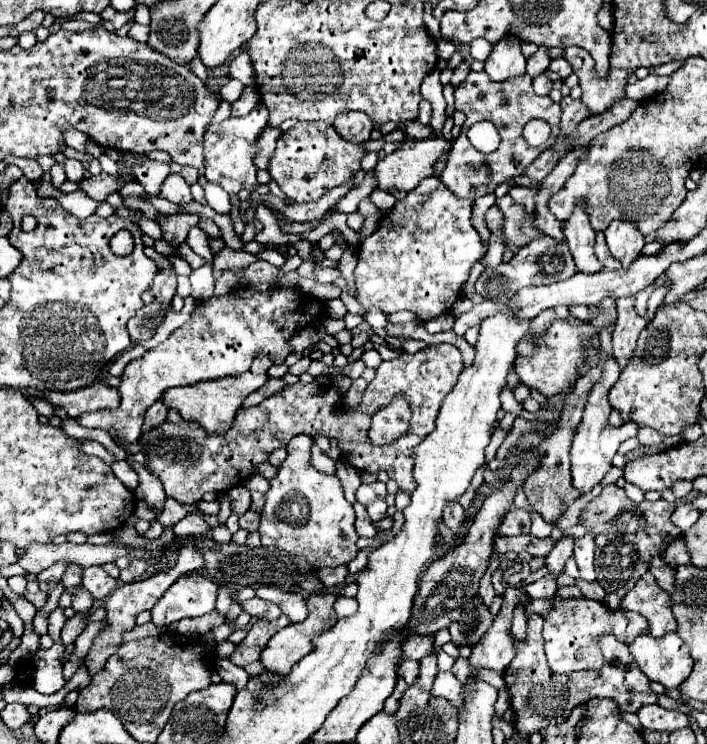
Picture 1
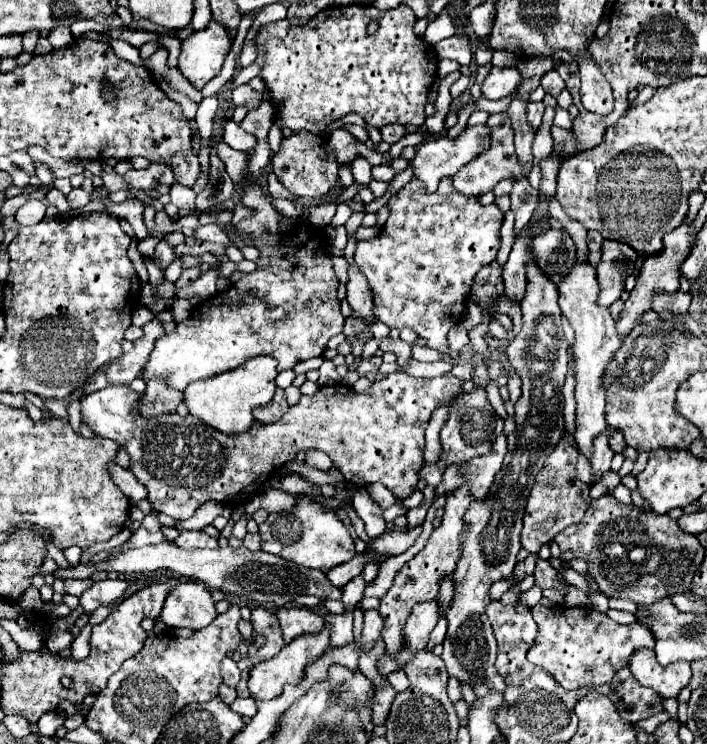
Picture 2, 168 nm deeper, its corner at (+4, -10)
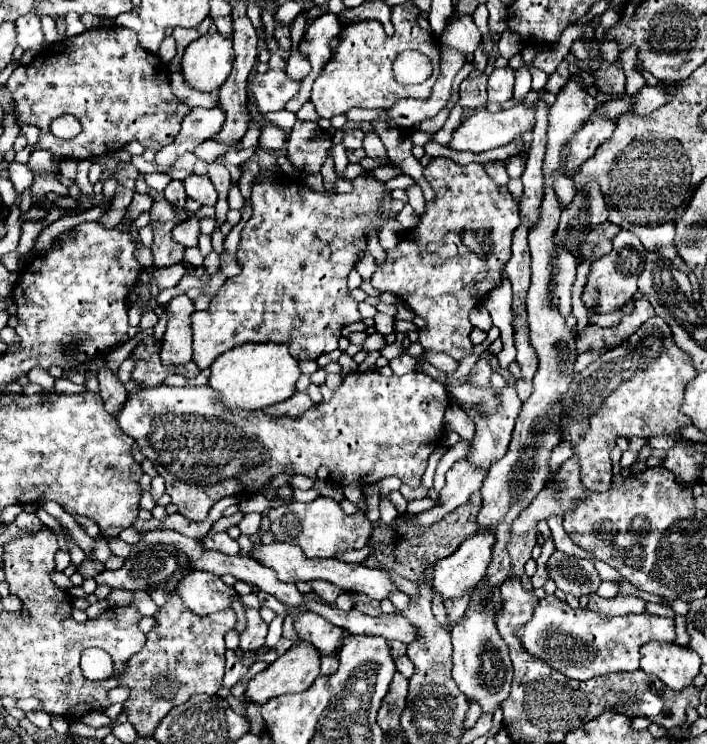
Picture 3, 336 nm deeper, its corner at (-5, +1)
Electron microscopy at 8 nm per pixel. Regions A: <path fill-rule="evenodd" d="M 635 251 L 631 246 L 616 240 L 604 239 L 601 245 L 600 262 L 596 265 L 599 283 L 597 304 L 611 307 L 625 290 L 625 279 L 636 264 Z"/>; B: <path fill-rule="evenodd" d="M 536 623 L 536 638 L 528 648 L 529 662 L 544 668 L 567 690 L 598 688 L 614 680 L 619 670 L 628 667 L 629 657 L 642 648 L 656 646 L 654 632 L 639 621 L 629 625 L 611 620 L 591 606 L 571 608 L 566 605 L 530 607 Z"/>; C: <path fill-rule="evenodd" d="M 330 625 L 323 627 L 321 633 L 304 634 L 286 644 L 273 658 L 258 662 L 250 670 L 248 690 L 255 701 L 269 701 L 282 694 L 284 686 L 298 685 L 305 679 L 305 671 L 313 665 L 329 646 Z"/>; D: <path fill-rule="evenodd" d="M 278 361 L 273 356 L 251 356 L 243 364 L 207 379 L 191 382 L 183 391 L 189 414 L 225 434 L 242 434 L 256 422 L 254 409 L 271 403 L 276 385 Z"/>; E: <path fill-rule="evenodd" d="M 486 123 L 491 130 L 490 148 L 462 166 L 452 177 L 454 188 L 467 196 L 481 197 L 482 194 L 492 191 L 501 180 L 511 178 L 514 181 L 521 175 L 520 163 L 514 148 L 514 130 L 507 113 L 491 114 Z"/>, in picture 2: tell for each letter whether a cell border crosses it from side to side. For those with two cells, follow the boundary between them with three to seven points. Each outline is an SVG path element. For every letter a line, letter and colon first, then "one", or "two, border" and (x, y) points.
A: one
B: one
C: one
D: one
E: one

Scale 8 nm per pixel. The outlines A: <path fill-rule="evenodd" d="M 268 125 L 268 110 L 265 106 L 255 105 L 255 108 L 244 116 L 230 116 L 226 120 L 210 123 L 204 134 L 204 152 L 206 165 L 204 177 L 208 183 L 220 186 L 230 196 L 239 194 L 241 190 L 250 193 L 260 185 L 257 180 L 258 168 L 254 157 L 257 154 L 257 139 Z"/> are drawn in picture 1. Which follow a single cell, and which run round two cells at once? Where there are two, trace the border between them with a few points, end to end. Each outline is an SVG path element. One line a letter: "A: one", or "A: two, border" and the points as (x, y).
A: one

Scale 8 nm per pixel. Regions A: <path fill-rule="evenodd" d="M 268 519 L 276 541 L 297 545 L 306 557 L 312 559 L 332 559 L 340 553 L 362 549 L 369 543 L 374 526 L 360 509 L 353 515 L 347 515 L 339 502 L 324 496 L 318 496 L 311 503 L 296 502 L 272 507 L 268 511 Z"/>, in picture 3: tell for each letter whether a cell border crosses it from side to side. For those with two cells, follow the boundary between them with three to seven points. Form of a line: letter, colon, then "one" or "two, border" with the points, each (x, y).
A: one

